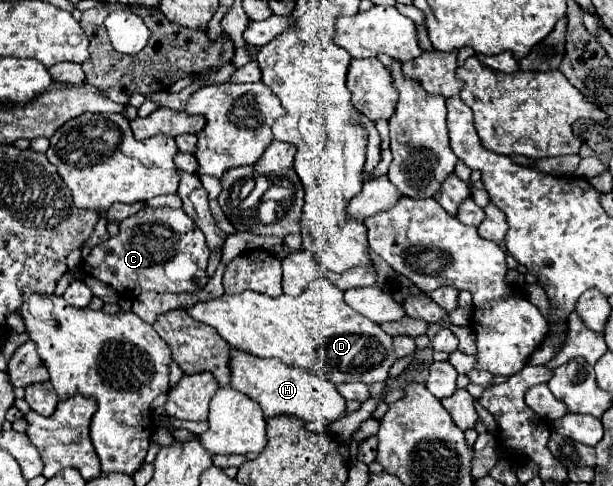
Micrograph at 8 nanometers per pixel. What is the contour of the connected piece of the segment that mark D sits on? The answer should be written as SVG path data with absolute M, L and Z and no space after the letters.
M316 278L300 296L282 294L278 298L272 298L266 294L258 294L254 290L246 290L242 294L224 294L208 302L198 302L184 310L194 320L212 326L232 348L260 358L280 358L286 366L304 368L314 374L322 374L322 378L330 380L332 384L384 382L388 378L390 366L396 362L392 338L386 332L382 332L378 324L370 322L366 316L352 310L344 302L344 292L336 288L328 278Z

